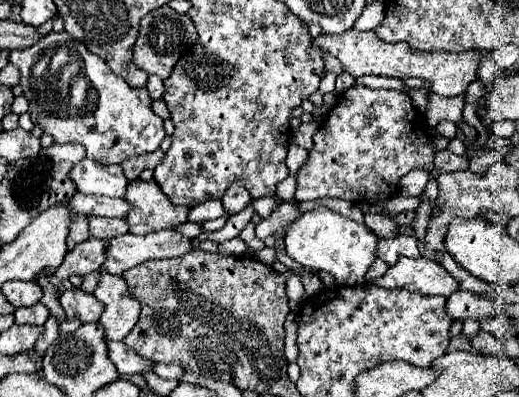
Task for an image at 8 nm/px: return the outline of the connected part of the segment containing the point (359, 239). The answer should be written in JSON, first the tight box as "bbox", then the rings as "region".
{"bbox":[285,207,377,285],"region":[[[319,207],[315,211],[303,213],[285,233],[285,253],[303,267],[313,271],[325,271],[335,277],[339,285],[361,285],[365,283],[365,273],[375,261],[377,235],[335,211]]]}

